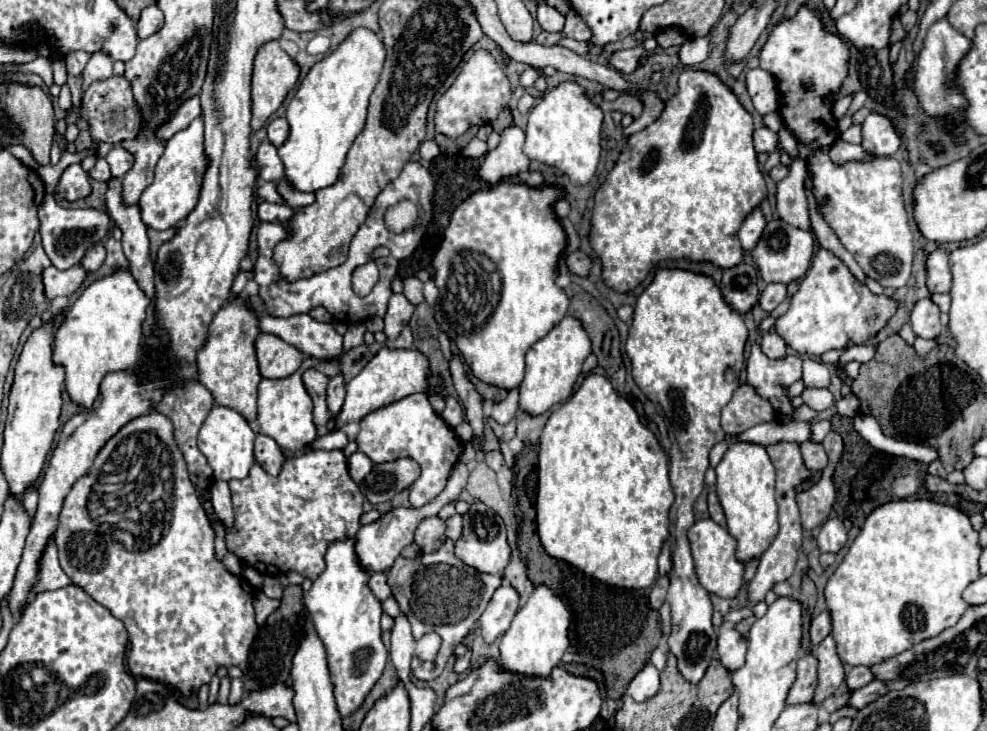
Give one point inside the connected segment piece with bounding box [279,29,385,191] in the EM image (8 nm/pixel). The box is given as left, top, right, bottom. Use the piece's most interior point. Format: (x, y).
(328, 111)

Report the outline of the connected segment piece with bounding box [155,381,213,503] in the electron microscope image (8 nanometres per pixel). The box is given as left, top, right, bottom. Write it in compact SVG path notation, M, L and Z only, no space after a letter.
M189 381L189 383L183 383L183 385L175 385L169 393L165 393L161 403L155 405L155 411L163 413L163 415L169 415L173 425L175 425L177 445L179 445L179 449L185 455L185 461L187 461L187 467L189 467L189 473L191 473L191 481L197 487L197 495L201 503L203 502L201 492L206 489L206 479L203 476L213 476L213 471L206 457L201 455L201 451L197 447L197 433L199 433L207 413L211 411L211 407L213 407L213 395L199 381Z

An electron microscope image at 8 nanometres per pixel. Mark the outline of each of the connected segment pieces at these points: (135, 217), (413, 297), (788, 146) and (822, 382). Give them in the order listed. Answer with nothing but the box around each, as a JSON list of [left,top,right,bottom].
[[105,177,153,299],[403,277,423,305],[779,127,799,159],[803,359,831,387]]

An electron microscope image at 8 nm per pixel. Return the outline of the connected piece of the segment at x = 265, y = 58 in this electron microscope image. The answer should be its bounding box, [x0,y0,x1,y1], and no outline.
[251,41,301,129]

